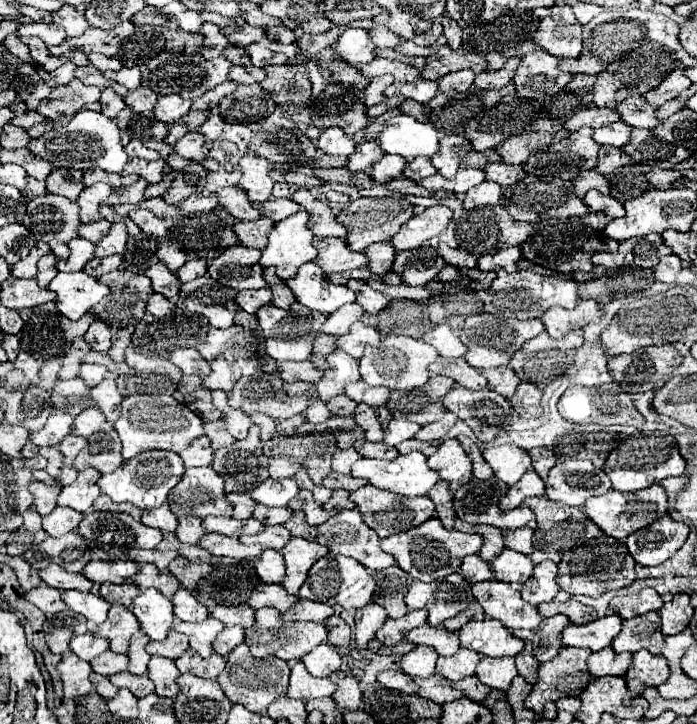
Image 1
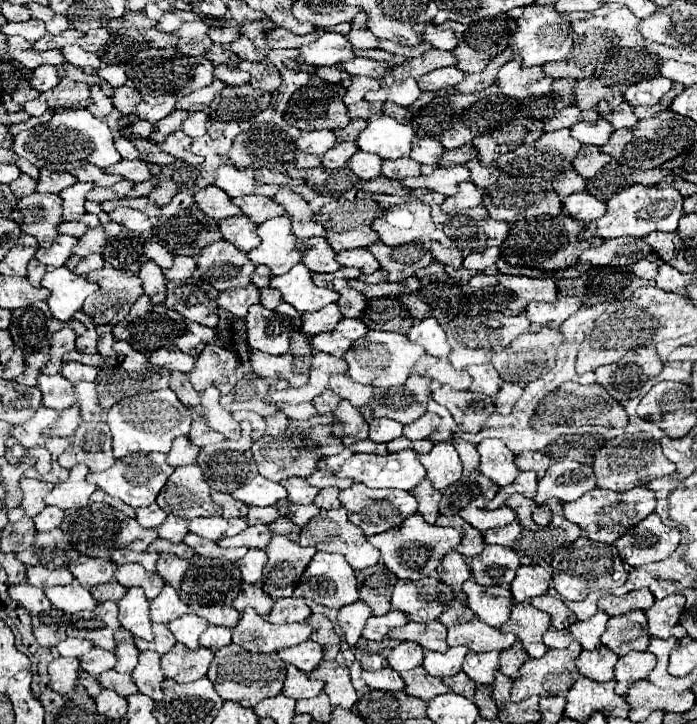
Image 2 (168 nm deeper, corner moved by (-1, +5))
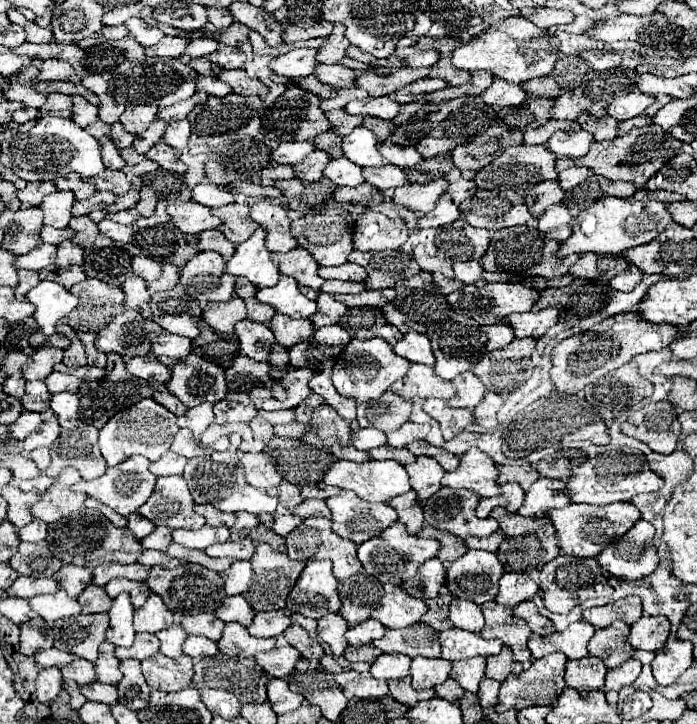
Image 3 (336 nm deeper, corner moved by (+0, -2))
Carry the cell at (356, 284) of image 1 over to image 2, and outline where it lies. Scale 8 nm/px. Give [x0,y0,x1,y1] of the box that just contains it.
[333,280,367,318]

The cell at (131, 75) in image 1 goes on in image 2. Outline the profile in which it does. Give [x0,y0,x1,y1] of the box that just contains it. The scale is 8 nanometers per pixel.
[97,66,127,88]

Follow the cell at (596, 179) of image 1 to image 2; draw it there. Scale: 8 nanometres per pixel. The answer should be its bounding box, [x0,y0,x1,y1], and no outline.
[552,169,587,196]

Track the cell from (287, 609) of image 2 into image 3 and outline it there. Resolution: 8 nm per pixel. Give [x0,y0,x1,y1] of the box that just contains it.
[248,609,290,637]

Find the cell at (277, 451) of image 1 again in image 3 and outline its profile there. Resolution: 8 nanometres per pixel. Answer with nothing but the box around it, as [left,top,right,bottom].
[242,453,282,489]

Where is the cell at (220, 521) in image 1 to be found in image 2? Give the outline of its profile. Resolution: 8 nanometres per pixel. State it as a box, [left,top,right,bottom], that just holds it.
[189,516,227,540]

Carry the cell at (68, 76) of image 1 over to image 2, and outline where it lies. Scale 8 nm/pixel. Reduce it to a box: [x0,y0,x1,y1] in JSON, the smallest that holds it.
[31,66,59,92]

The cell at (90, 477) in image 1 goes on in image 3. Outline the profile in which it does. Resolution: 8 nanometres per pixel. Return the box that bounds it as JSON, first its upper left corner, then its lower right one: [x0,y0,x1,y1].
[32,469,86,523]

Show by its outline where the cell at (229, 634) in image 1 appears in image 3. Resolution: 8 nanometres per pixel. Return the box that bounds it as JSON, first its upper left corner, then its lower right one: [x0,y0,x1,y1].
[182,635,220,661]

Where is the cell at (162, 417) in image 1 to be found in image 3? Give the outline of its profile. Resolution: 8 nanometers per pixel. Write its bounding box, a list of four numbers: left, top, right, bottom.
[100,397,180,465]

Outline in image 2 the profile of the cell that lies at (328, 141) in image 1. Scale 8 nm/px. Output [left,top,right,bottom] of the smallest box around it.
[295,130,335,154]

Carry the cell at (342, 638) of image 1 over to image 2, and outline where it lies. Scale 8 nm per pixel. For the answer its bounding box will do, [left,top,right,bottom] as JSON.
[305,614,341,646]

